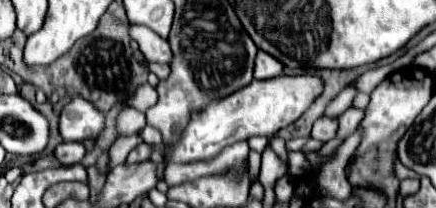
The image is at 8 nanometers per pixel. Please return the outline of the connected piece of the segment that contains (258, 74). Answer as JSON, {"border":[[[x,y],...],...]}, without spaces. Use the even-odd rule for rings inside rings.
{"border":[[[258,51],[254,63],[254,79],[274,79],[278,75],[282,75],[282,63],[272,55]]]}

